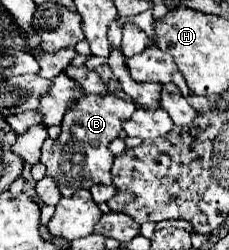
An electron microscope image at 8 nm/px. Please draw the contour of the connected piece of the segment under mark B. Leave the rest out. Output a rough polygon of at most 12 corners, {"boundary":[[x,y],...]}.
{"boundary":[[111,93],[67,109],[41,161],[63,195],[111,185],[109,143],[137,105]]}

